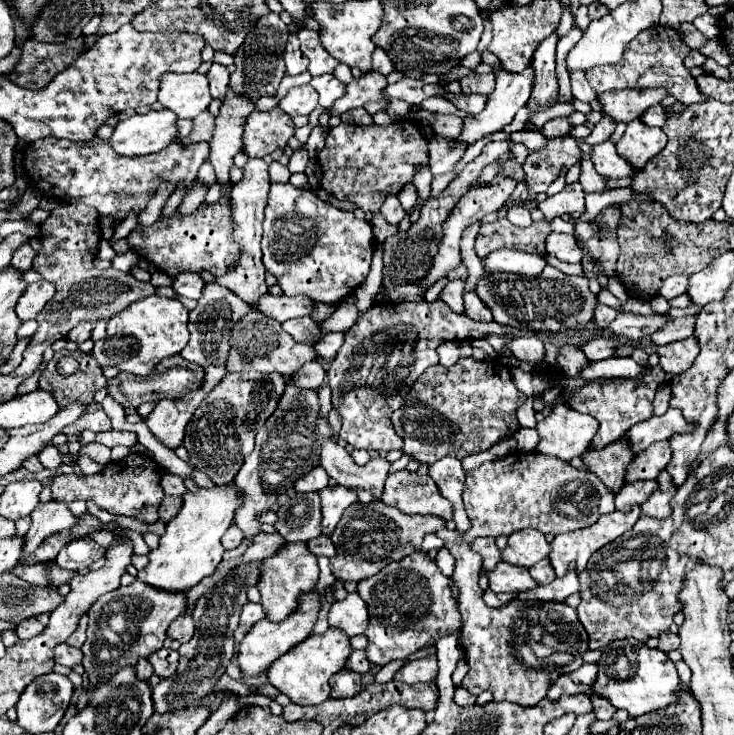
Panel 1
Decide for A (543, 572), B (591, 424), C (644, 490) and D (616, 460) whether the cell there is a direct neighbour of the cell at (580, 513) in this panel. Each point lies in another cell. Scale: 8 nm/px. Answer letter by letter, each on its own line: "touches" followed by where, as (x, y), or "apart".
A: apart
B: touches (552, 456)
C: touches (613, 501)
D: touches (601, 480)

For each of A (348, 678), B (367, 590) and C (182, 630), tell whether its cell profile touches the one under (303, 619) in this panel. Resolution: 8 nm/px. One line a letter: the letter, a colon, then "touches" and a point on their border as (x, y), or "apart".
A: apart
B: apart
C: apart

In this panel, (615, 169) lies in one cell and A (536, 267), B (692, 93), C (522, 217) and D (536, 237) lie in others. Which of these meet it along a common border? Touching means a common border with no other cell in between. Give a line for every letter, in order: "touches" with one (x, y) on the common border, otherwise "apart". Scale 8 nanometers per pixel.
A: apart
B: apart
C: apart
D: apart

